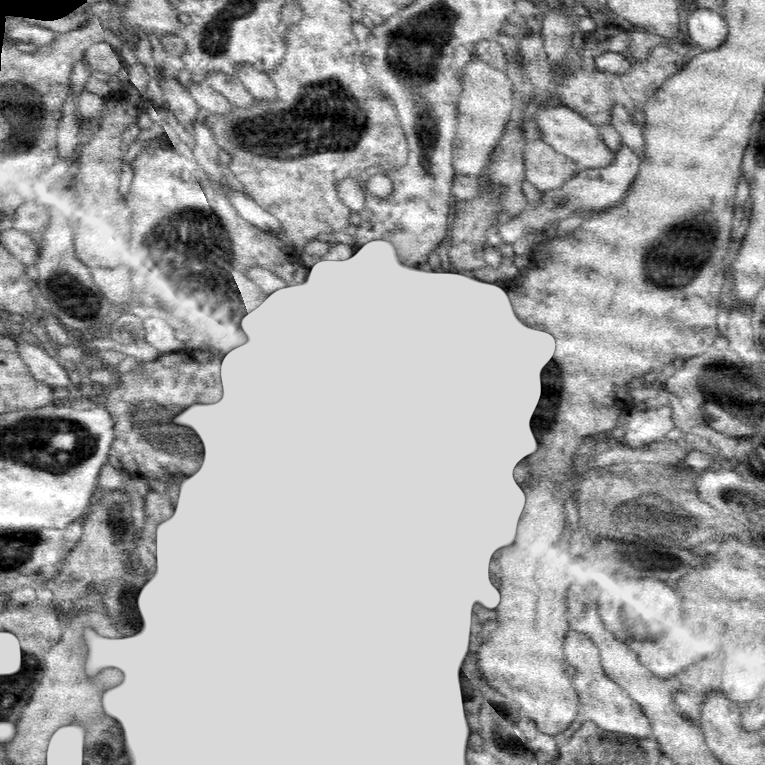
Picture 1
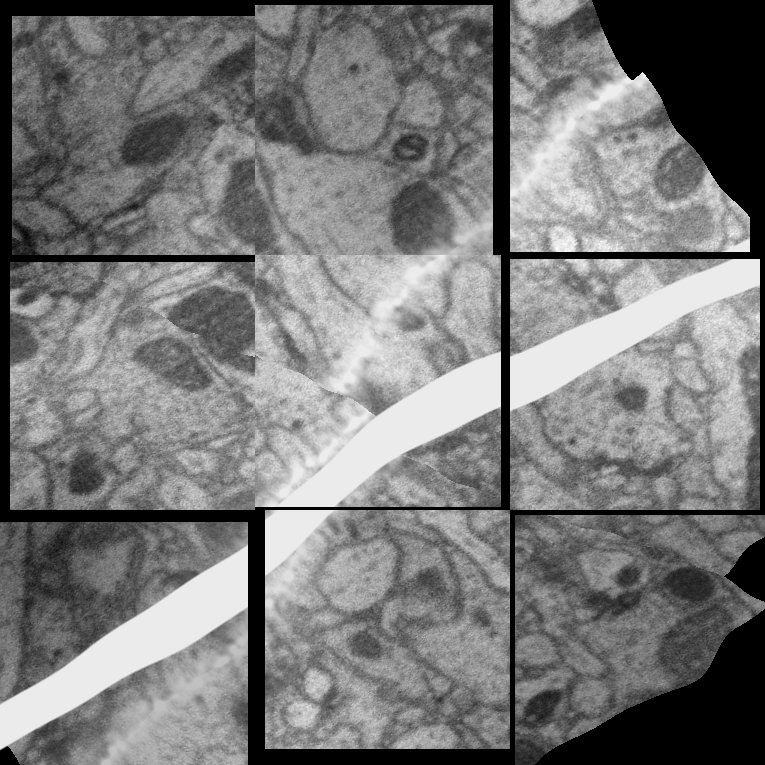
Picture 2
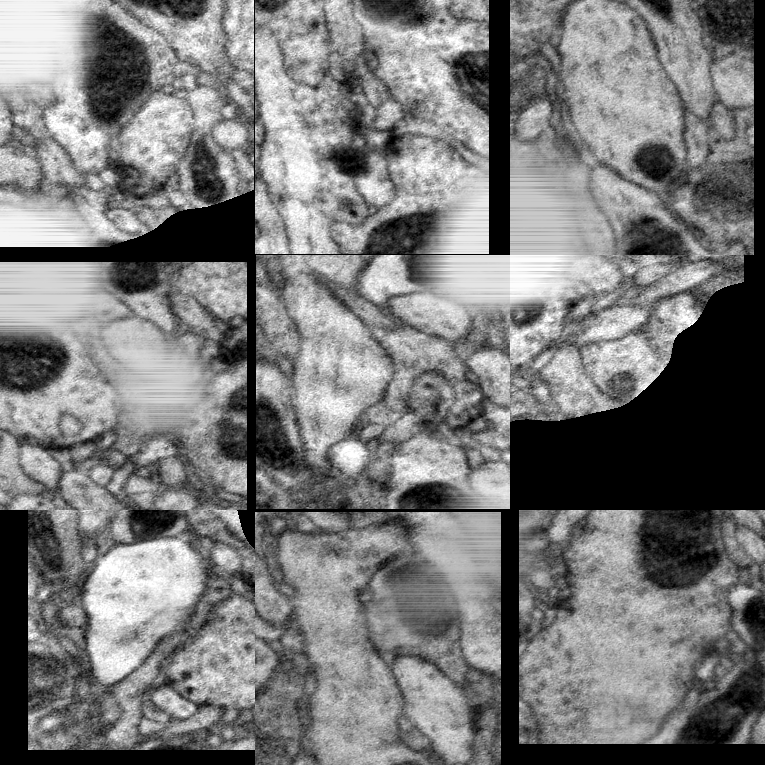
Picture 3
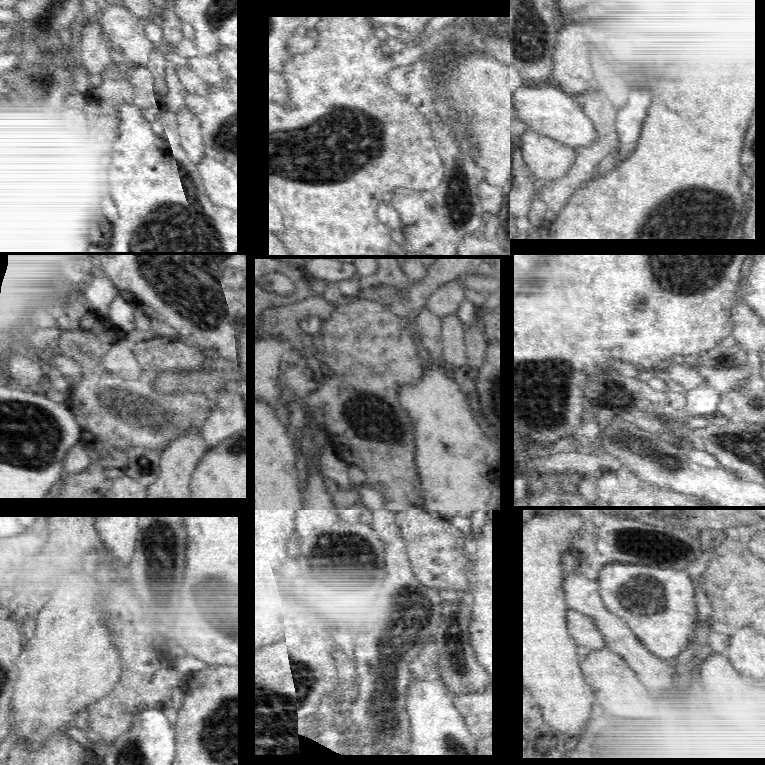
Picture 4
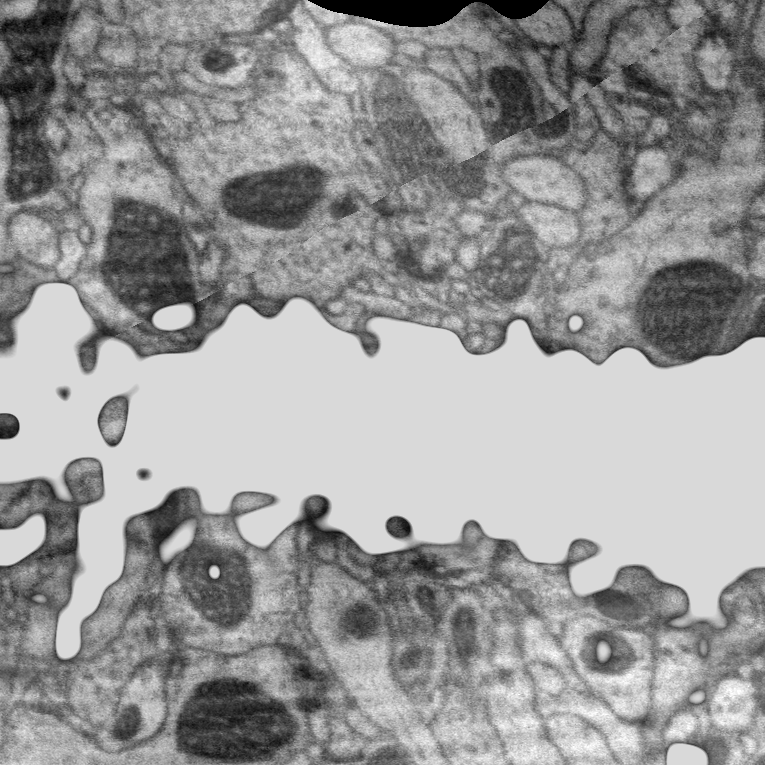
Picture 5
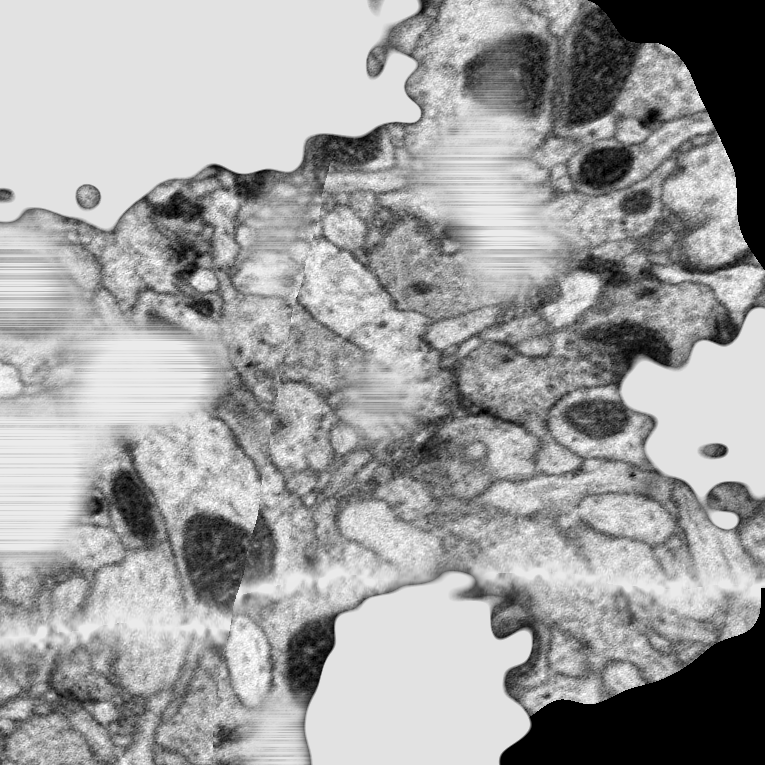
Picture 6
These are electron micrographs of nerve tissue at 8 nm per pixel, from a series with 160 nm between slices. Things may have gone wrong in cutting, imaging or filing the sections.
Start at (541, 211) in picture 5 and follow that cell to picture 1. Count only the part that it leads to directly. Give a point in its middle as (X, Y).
(545, 169)

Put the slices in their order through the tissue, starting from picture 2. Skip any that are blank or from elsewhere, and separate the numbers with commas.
2, 6, 5, 4, 1, 3

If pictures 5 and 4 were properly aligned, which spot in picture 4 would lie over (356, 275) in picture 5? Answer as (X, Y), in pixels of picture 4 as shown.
(369, 249)

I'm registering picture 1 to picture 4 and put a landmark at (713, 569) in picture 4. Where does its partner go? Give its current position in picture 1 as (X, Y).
(686, 576)

